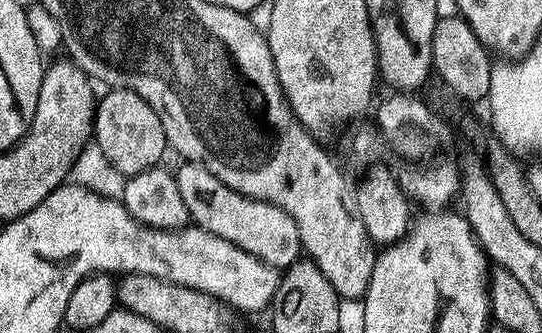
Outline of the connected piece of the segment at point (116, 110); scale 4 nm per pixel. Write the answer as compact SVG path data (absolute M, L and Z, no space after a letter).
M110 88L107 96L97 101L94 109L92 140L99 144L108 162L123 176L129 178L163 163L162 155L168 152L164 126L156 118L156 110L127 88Z

